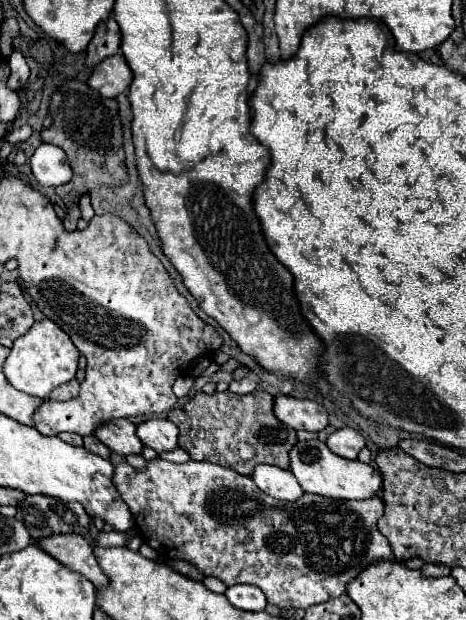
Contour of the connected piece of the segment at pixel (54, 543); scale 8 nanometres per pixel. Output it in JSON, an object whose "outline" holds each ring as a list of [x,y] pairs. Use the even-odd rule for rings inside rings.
{"outline":[[[74,533],[50,535],[50,537],[38,539],[38,547],[44,549],[54,559],[58,559],[68,569],[84,575],[96,587],[104,587],[108,583],[108,579],[104,577],[94,553],[92,553],[92,545],[84,537],[74,535]]]}

